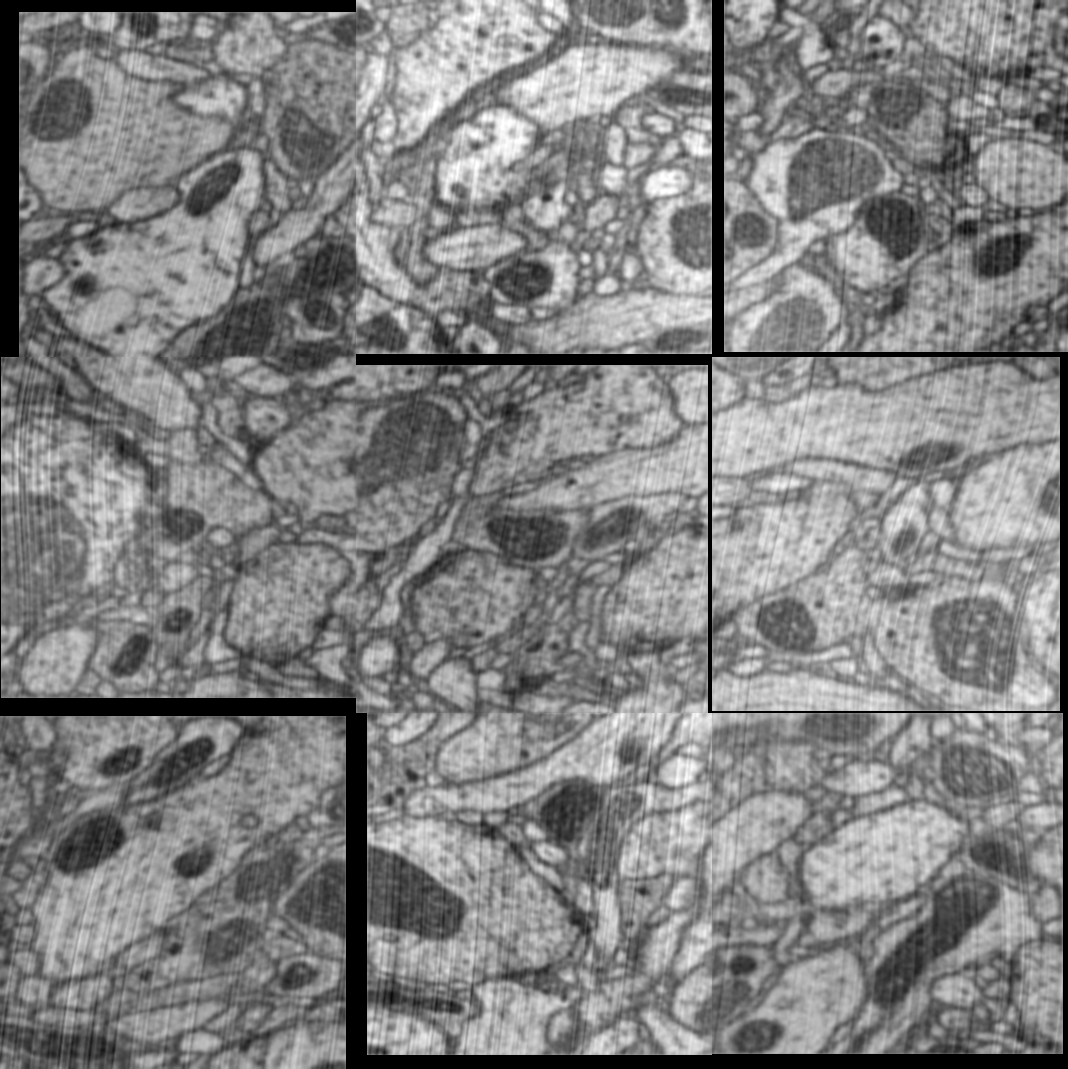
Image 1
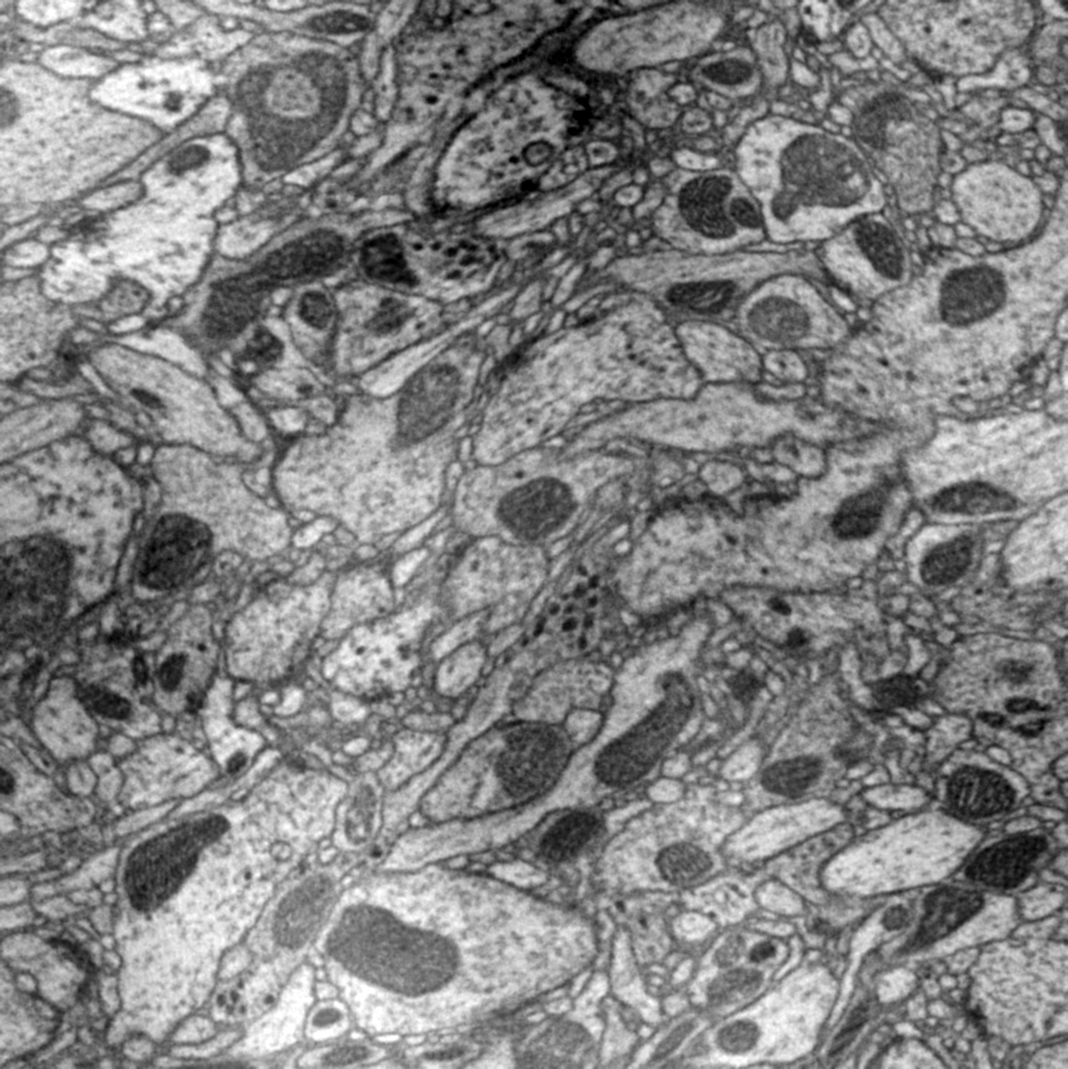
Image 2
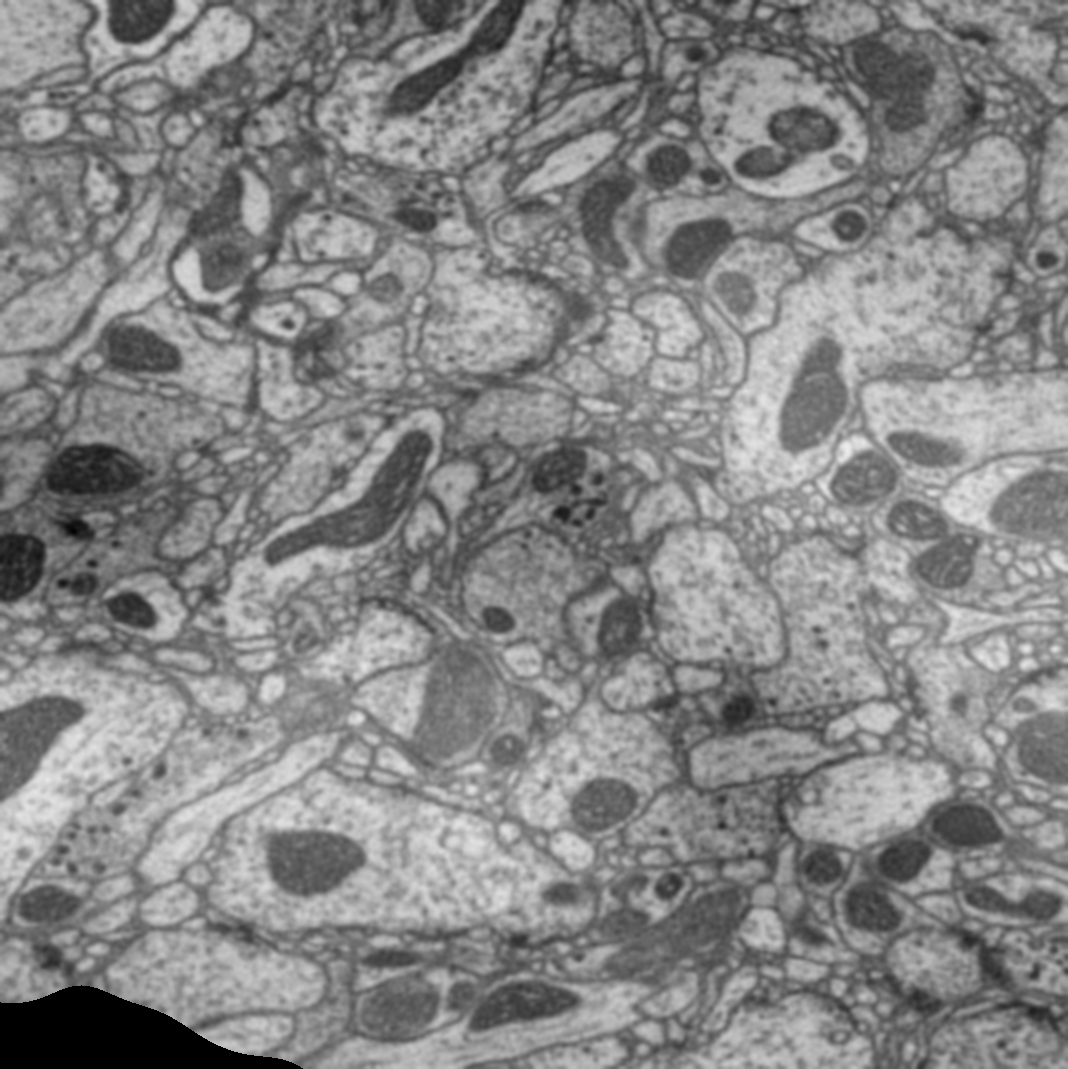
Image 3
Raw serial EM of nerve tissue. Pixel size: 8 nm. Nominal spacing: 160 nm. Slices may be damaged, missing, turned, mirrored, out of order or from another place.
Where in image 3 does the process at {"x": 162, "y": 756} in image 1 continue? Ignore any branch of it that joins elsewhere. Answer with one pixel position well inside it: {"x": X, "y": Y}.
{"x": 144, "y": 602}

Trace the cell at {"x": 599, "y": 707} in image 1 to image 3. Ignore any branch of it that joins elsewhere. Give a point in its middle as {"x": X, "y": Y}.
{"x": 525, "y": 659}

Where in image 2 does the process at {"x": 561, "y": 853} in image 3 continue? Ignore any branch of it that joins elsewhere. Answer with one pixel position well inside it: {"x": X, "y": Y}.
{"x": 688, "y": 926}

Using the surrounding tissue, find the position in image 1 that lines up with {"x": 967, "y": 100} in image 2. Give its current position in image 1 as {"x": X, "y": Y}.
{"x": 1012, "y": 84}

